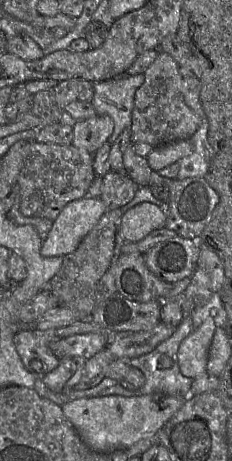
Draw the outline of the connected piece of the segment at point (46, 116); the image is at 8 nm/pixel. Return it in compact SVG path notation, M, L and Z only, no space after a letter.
M80 78L62 80L53 87L35 93L30 112L39 117L44 125L57 123L69 103L91 102L93 95L94 83L91 81Z

